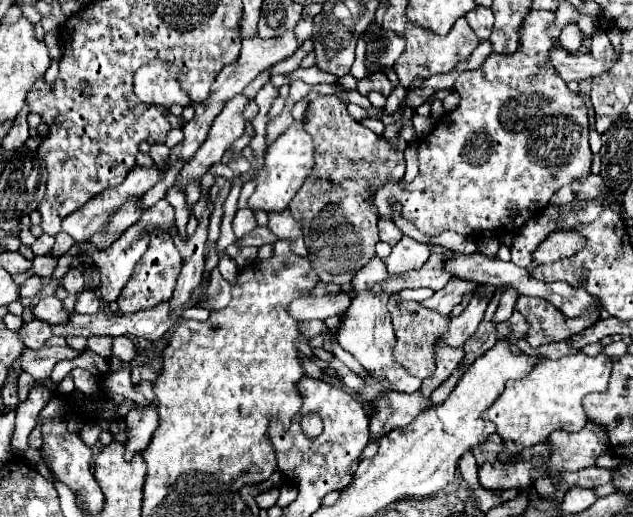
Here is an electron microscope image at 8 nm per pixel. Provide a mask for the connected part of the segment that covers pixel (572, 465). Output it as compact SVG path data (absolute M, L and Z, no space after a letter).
M588 421L586 427L576 433L554 431L548 443L554 449L550 465L546 467L550 473L578 471L594 465L596 457L608 451L608 433L604 433L604 429L594 421Z

